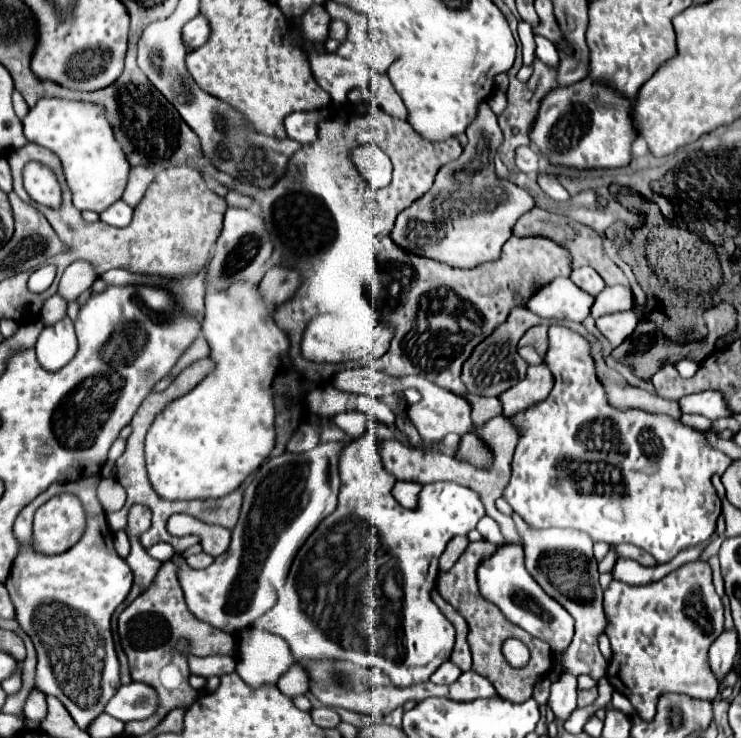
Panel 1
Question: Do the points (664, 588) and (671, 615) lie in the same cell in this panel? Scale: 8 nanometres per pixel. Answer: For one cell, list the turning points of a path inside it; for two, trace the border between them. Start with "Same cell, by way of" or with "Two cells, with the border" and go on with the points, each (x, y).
Same cell, by way of (668, 602)

